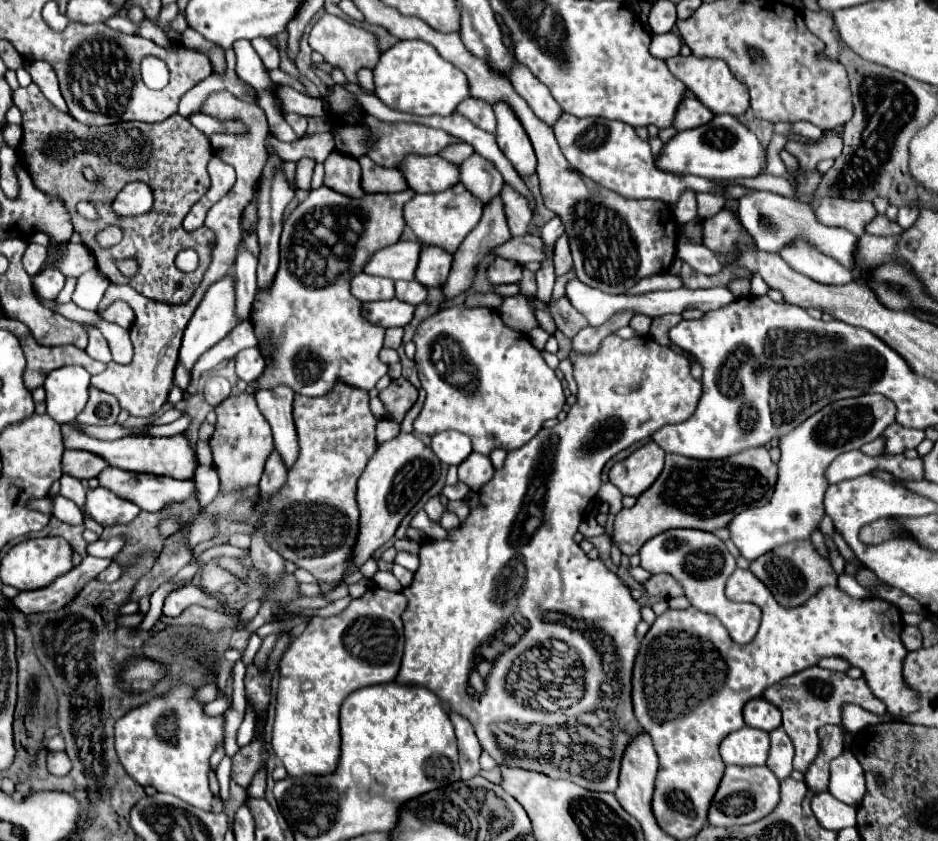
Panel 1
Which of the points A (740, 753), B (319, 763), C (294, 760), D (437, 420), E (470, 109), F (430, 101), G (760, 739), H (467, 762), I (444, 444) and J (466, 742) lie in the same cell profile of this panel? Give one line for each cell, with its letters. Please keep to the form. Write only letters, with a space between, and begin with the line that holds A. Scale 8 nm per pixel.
A G
B C
D
E
F
H J
I

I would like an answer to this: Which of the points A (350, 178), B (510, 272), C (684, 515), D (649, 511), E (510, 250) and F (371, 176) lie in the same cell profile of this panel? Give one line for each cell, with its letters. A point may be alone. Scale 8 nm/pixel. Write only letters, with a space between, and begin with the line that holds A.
A
B
C D
E
F

